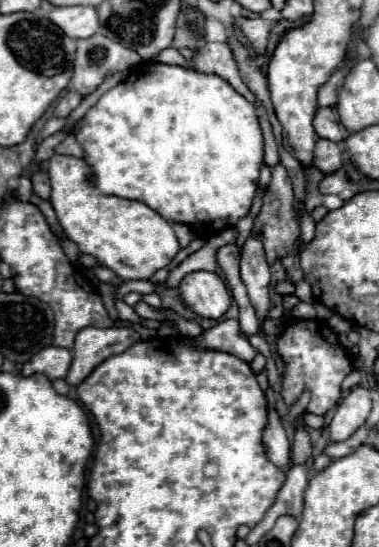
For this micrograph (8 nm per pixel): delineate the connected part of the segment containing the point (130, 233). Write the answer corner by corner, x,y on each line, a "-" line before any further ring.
54,154
50,160
50,204
64,228
64,234
78,244
82,254
92,254
122,280
150,280
154,272
166,268
180,246
172,226
150,206
138,200
106,196
98,192
92,168
74,156

